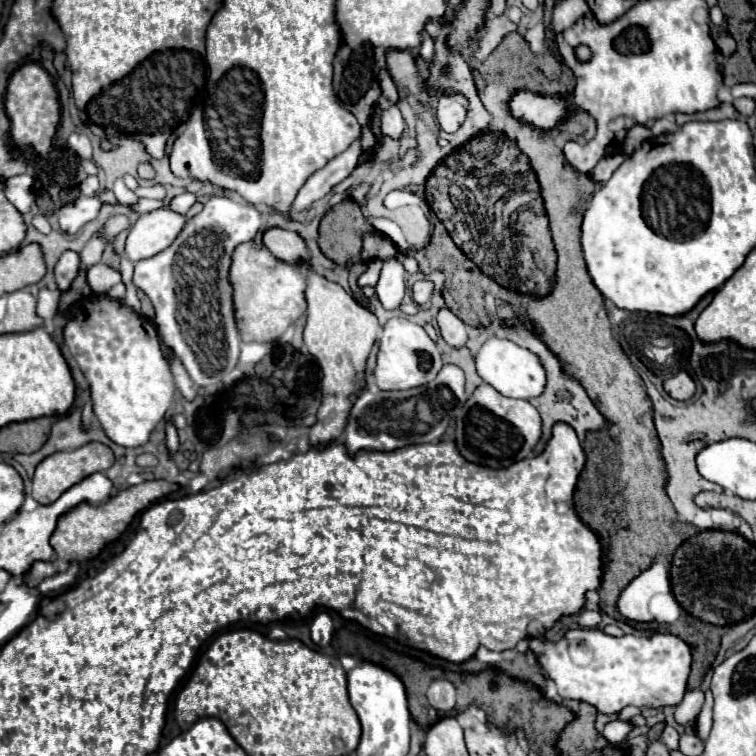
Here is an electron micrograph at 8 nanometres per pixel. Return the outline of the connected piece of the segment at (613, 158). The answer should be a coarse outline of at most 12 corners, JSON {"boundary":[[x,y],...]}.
{"boundary":[[610,155],[594,167],[594,181],[604,183],[622,165],[624,155]]}

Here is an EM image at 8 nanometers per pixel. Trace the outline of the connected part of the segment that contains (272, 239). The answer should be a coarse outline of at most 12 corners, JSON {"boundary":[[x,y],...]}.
{"boundary":[[274,227],[264,247],[280,261],[296,265],[312,259],[306,241]]}

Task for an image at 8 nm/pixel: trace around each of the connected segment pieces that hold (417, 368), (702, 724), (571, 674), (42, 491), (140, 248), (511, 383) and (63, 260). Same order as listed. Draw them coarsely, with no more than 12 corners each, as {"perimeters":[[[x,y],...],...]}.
{"perimeters":[[[384,325],[374,369],[382,391],[426,385],[442,353],[424,327]],[[706,691],[704,707],[696,717],[696,733],[706,739],[712,729],[712,691]],[[568,629],[528,653],[562,699],[606,715],[678,705],[692,665],[672,633]],[[102,443],[54,453],[36,467],[32,497],[54,503],[114,463]],[[144,213],[124,251],[132,261],[164,251],[178,237],[184,215]],[[490,337],[478,375],[506,397],[532,399],[546,387],[538,357]],[[66,251],[54,267],[54,281],[62,293],[78,273],[78,253]]]}

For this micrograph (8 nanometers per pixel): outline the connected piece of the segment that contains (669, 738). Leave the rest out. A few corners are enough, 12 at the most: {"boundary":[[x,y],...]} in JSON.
{"boundary":[[666,725],[662,733],[662,741],[678,751],[680,735],[674,727]]}

